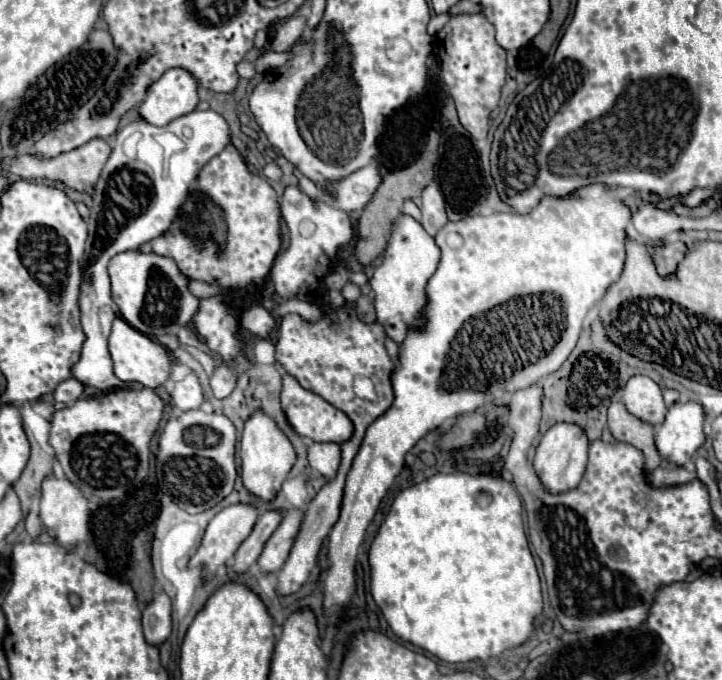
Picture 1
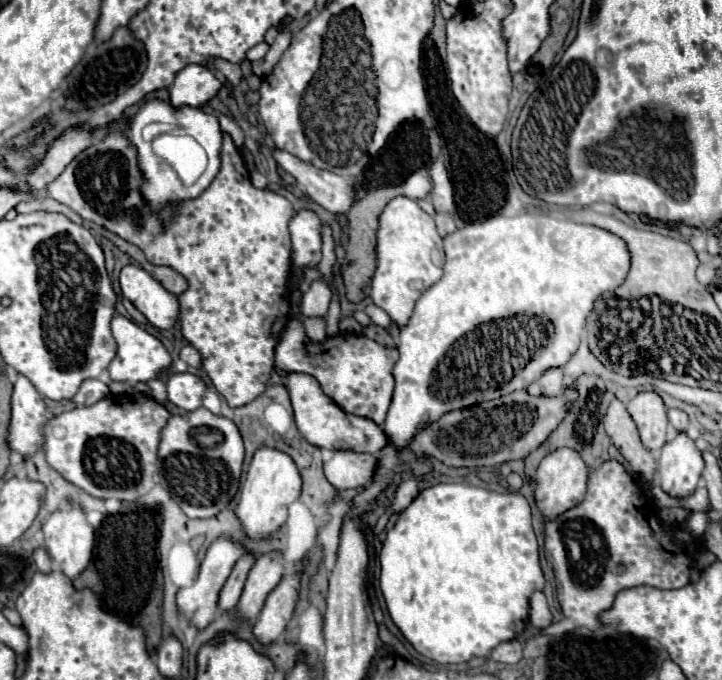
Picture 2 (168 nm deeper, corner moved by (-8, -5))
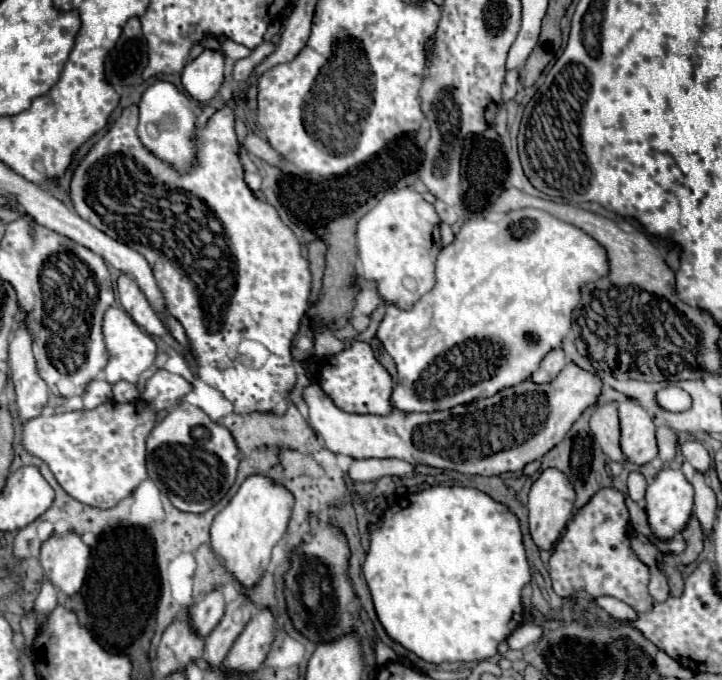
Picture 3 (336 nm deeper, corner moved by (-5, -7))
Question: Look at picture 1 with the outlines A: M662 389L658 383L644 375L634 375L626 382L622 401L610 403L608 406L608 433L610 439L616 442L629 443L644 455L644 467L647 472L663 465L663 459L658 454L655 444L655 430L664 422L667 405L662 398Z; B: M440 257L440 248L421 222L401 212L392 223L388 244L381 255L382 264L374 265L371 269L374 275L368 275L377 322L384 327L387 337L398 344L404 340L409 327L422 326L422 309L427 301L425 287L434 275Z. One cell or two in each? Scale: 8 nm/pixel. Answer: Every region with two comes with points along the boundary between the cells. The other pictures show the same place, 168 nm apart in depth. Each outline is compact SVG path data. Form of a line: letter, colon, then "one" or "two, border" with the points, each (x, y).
A: two, border (622, 401), (622, 404), (632, 414), (641, 421), (655, 427)
B: one

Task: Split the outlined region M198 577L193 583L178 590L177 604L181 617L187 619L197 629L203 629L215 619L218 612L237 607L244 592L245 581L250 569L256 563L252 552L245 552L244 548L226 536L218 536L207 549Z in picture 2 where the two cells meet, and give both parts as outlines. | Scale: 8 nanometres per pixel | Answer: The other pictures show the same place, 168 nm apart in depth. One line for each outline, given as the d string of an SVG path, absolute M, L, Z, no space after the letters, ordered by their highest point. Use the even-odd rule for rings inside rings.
M223 535L218 536L207 550L206 556L199 566L196 580L181 590L179 589L177 594L177 604L181 617L187 619L197 629L207 627L215 619L218 613L217 605L221 588L230 576L232 569L234 569L236 561L245 553L244 548L238 542L234 542L234 540L230 540Z
M245 552L238 561L228 579L225 581L224 586L221 588L220 597L218 599L218 612L231 610L237 607L238 601L241 598L241 592L244 592L245 581L247 580L250 569L256 559L252 552Z

